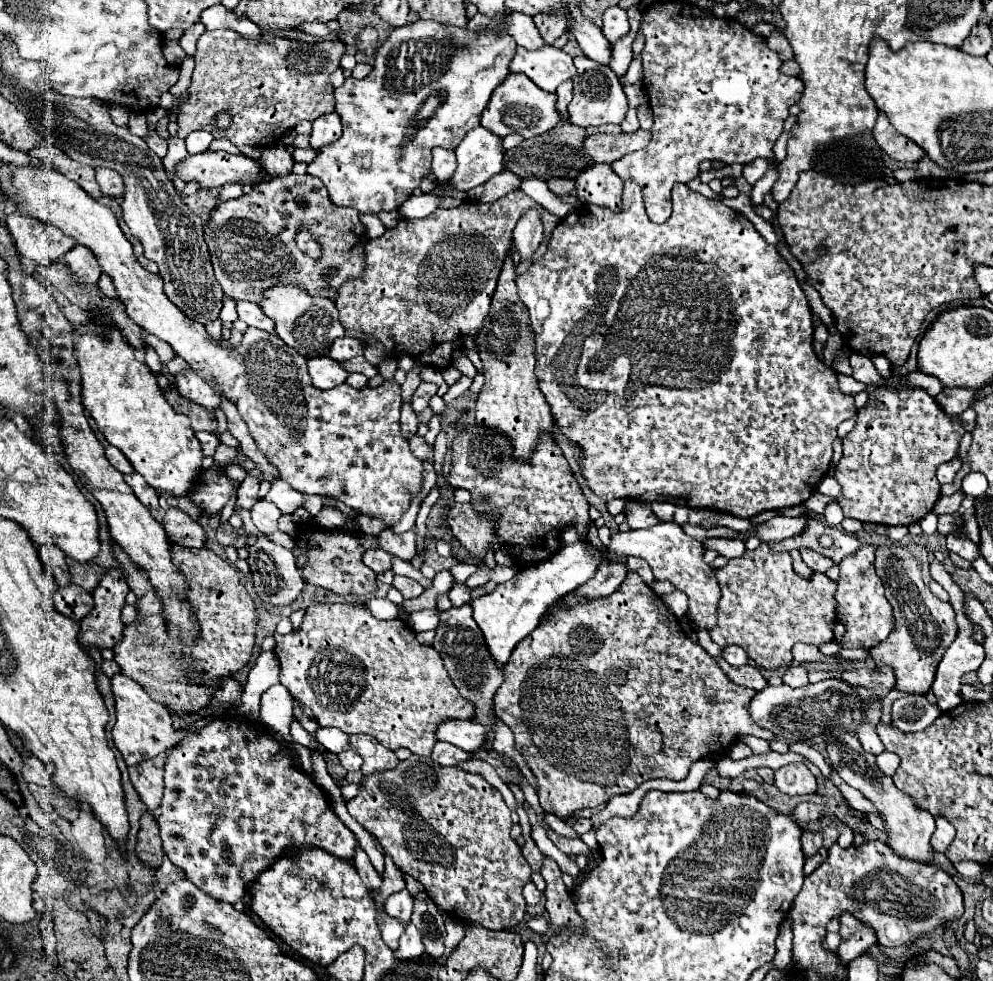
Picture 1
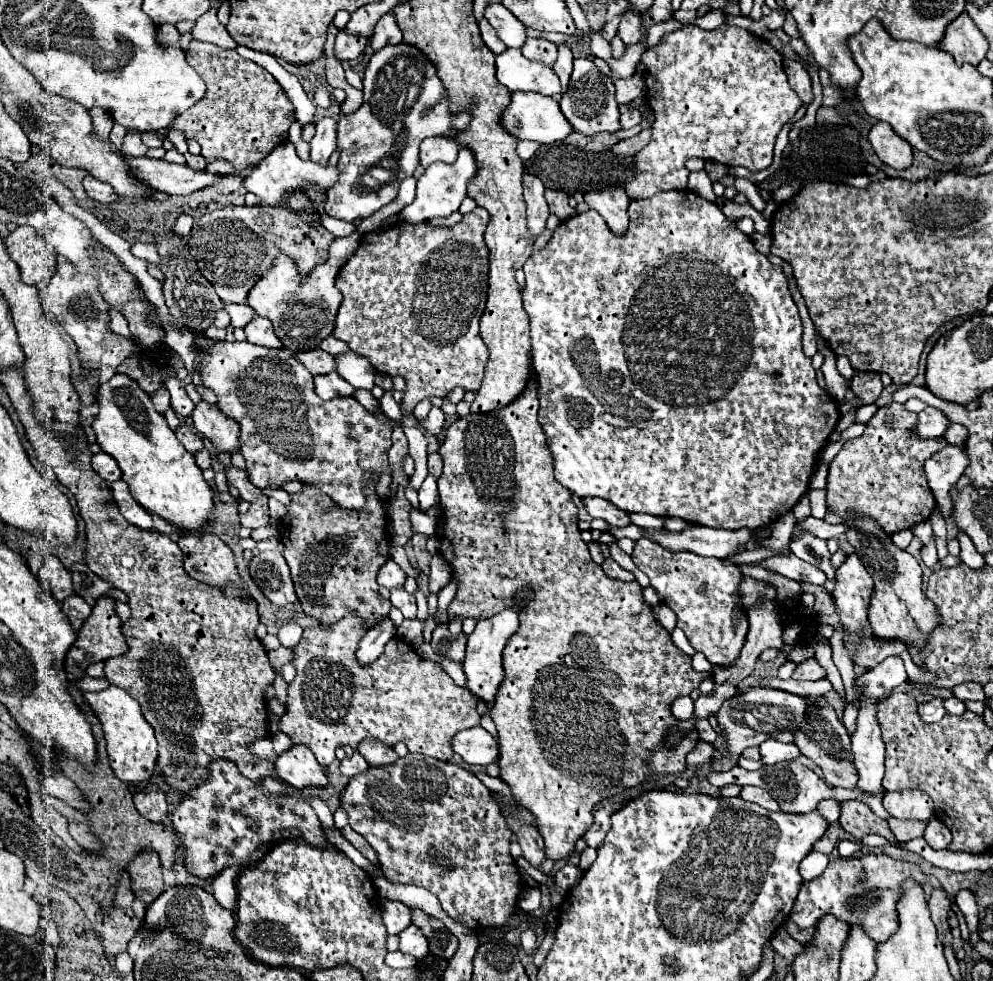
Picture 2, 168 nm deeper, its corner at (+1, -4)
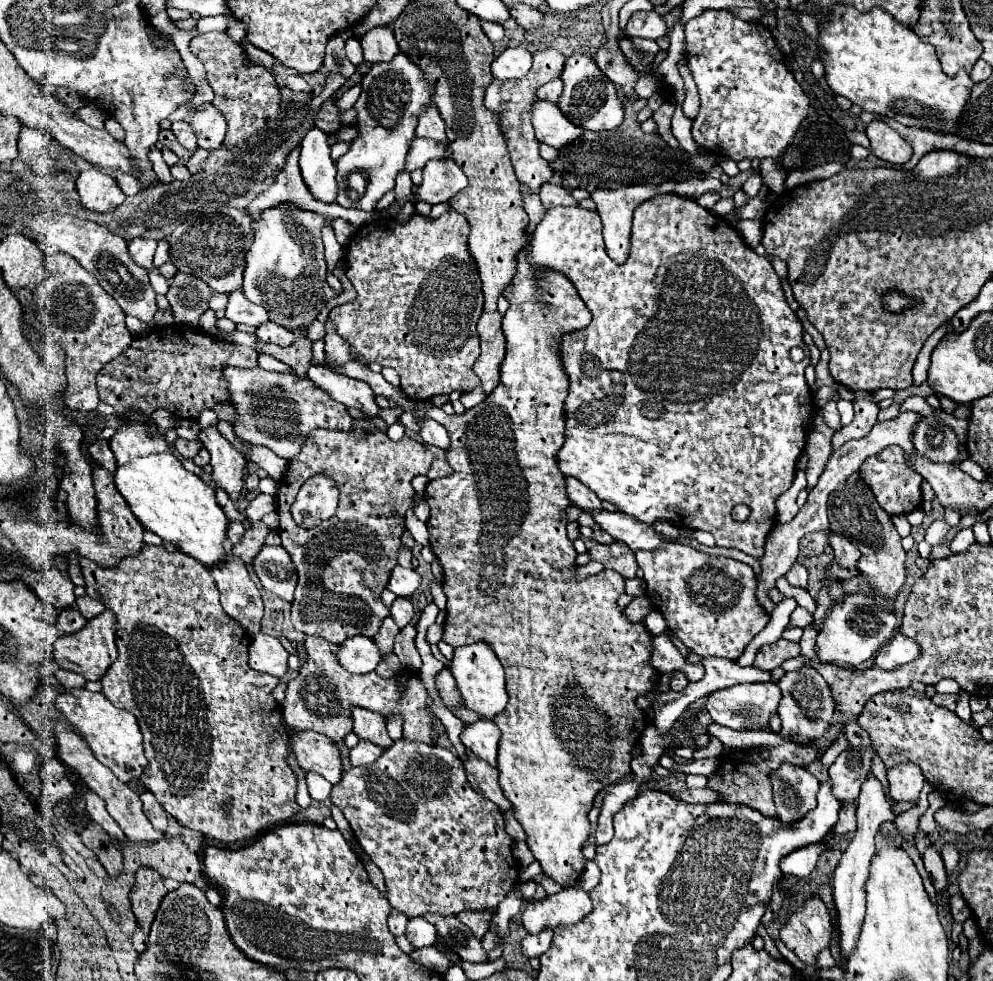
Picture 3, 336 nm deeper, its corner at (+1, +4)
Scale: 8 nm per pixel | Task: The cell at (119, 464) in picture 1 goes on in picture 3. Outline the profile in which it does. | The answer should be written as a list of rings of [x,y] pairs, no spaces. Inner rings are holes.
[[[98,439],[96,443],[92,443],[92,445],[90,445],[90,455],[92,455],[92,459],[94,459],[100,467],[104,467],[106,471],[110,471],[110,473],[116,471],[116,459],[114,459],[114,455],[112,455],[110,445],[108,445],[106,439]]]

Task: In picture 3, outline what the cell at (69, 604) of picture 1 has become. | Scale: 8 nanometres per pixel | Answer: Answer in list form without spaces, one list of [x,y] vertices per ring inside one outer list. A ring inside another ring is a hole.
[[[66,609],[58,613],[58,623],[56,629],[60,635],[68,635],[68,633],[76,633],[86,625],[86,619],[76,611],[76,609]]]

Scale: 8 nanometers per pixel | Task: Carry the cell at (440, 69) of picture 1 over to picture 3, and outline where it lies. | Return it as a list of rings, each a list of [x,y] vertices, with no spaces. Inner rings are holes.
[[[398,53],[388,63],[372,65],[370,73],[362,79],[362,93],[354,105],[354,109],[358,111],[356,127],[360,135],[352,141],[348,153],[344,153],[336,161],[338,205],[362,211],[376,209],[376,203],[384,197],[386,191],[394,187],[396,175],[404,169],[404,159],[414,139],[418,115],[424,109],[424,105],[430,101],[432,101],[432,85],[424,79],[424,73],[404,53]],[[356,171],[368,175],[368,185],[362,197],[356,191],[350,191],[348,187],[348,177]]]

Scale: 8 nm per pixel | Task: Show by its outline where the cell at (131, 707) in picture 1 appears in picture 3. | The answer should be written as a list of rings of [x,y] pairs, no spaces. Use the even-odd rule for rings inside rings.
[[[74,689],[64,691],[56,697],[54,705],[60,713],[68,719],[70,725],[82,735],[94,757],[106,765],[120,781],[128,783],[132,779],[138,779],[146,767],[144,747],[142,747],[142,733],[136,725],[136,717],[124,709],[114,707],[102,693],[90,693],[86,689]]]

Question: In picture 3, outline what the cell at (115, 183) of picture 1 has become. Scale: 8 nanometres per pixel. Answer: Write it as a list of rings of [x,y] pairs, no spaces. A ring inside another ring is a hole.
[[[96,167],[80,171],[76,179],[76,191],[80,195],[80,203],[96,213],[114,211],[126,199],[116,181]]]

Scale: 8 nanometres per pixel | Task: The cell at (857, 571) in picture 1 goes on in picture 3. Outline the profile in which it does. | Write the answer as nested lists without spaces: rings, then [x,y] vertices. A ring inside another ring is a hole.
[[[828,531],[828,545],[834,549],[834,557],[836,563],[842,567],[856,567],[858,559],[860,559],[860,551],[842,535]]]

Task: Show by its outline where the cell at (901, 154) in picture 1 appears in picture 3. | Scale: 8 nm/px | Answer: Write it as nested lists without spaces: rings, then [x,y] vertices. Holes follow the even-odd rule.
[[[872,121],[866,129],[866,137],[870,139],[872,153],[886,163],[904,165],[912,157],[912,147],[906,139],[884,121]]]

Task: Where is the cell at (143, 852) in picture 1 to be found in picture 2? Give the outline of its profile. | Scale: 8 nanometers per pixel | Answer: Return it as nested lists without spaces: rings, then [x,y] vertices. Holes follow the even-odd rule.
[[[142,851],[140,855],[136,855],[136,859],[132,859],[128,867],[128,873],[132,877],[132,889],[136,897],[142,899],[146,905],[150,905],[166,889],[156,851]]]

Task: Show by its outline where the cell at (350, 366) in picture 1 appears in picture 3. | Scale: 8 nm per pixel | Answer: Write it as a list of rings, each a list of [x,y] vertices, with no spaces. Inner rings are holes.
[[[296,333],[296,343],[292,347],[278,347],[278,345],[270,345],[270,343],[262,343],[258,341],[256,351],[266,353],[286,365],[290,365],[300,377],[306,375],[308,367],[310,367],[310,357],[312,357],[312,341],[306,335]]]

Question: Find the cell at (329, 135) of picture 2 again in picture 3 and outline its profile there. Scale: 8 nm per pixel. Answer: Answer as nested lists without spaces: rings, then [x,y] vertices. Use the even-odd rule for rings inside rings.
[[[318,127],[310,129],[302,139],[300,147],[300,173],[302,179],[316,201],[334,203],[336,201],[336,167],[330,159],[330,147],[326,143],[326,133]]]

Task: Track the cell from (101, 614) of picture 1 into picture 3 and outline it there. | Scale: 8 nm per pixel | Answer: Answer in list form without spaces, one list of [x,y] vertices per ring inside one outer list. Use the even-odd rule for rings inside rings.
[[[104,611],[102,615],[90,619],[78,633],[60,637],[54,643],[54,659],[62,669],[80,673],[86,681],[100,681],[104,677],[104,673],[108,671],[108,667],[118,657],[114,639],[116,639],[116,619],[112,615],[112,611]]]

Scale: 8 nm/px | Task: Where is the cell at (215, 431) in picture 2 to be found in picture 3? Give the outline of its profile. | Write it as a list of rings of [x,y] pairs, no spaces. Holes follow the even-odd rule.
[[[208,427],[200,431],[202,445],[210,453],[212,465],[212,485],[220,487],[228,493],[232,501],[236,501],[244,489],[246,475],[246,459],[238,453],[216,427]]]

